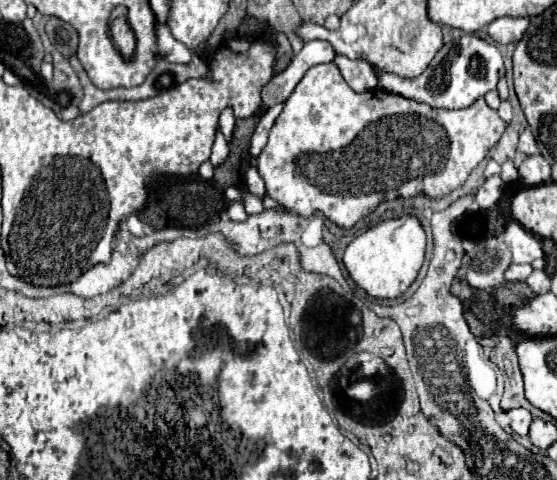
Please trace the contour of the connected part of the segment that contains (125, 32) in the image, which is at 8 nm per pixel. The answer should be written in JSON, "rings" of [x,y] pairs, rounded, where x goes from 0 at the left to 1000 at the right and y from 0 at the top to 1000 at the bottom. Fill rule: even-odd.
{"rings":[[[223,33],[201,42],[201,50],[197,50],[197,71],[201,71],[201,83],[208,88],[212,104],[219,108],[219,117],[233,121],[233,117],[241,113],[241,67],[237,67],[237,58],[230,54],[230,46],[226,46]]]}

